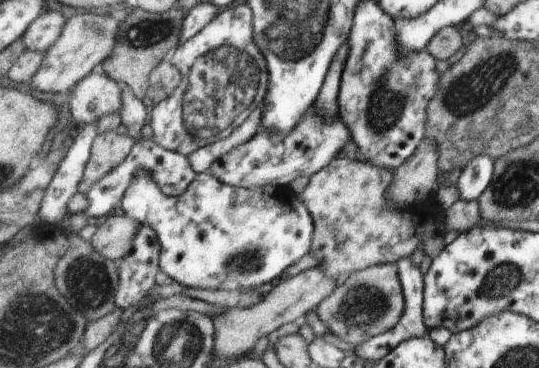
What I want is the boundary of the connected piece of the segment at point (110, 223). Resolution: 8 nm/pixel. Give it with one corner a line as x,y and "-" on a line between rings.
127,214
111,215
92,237
94,248
105,257
121,263
132,251
140,222

